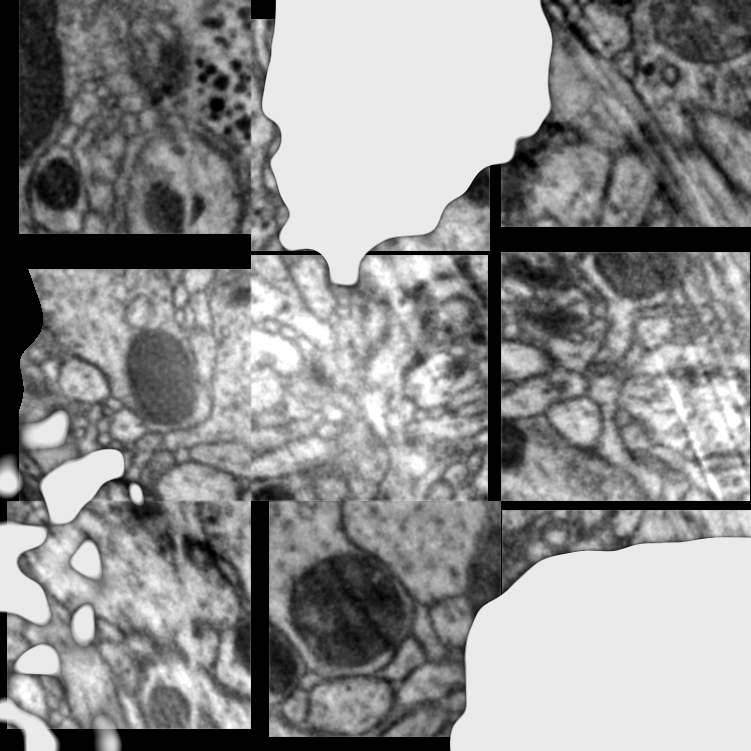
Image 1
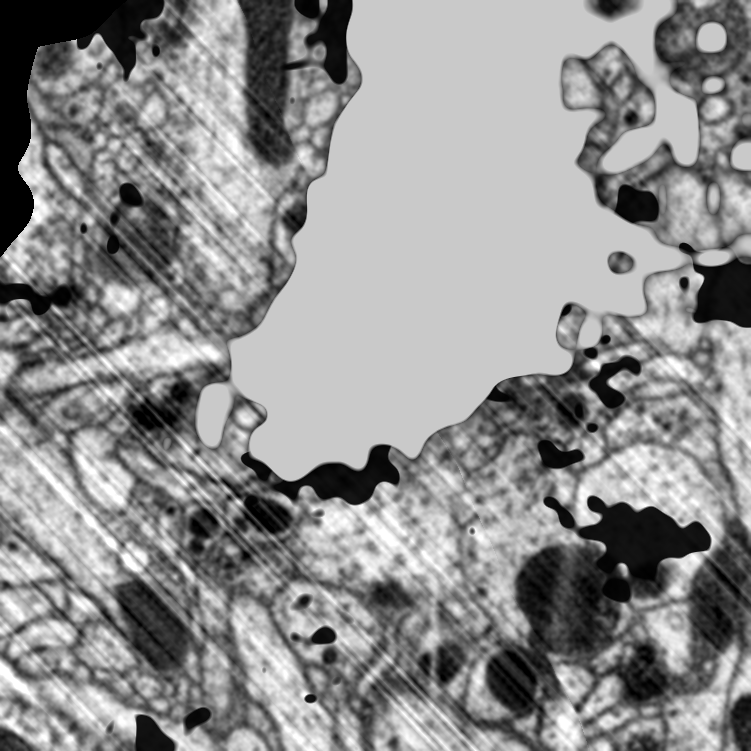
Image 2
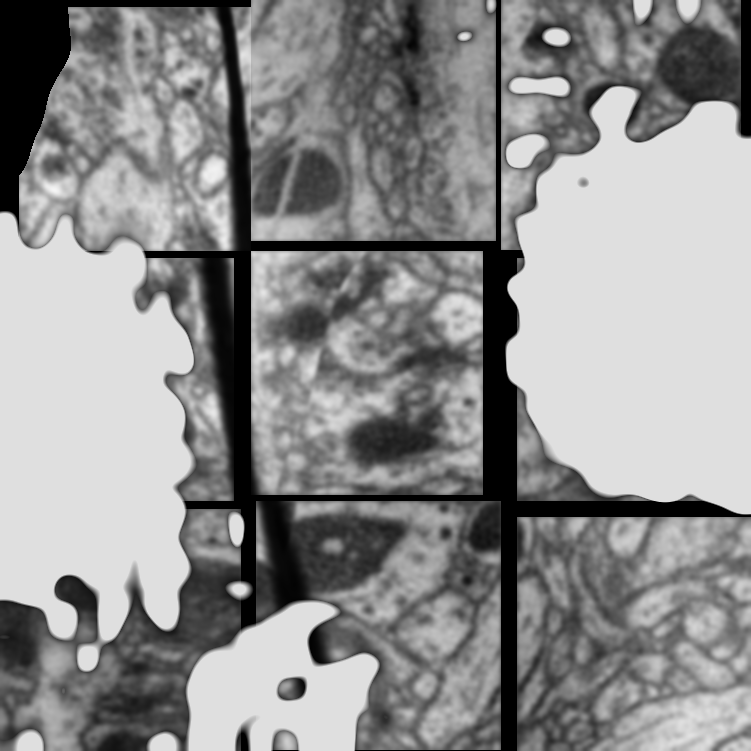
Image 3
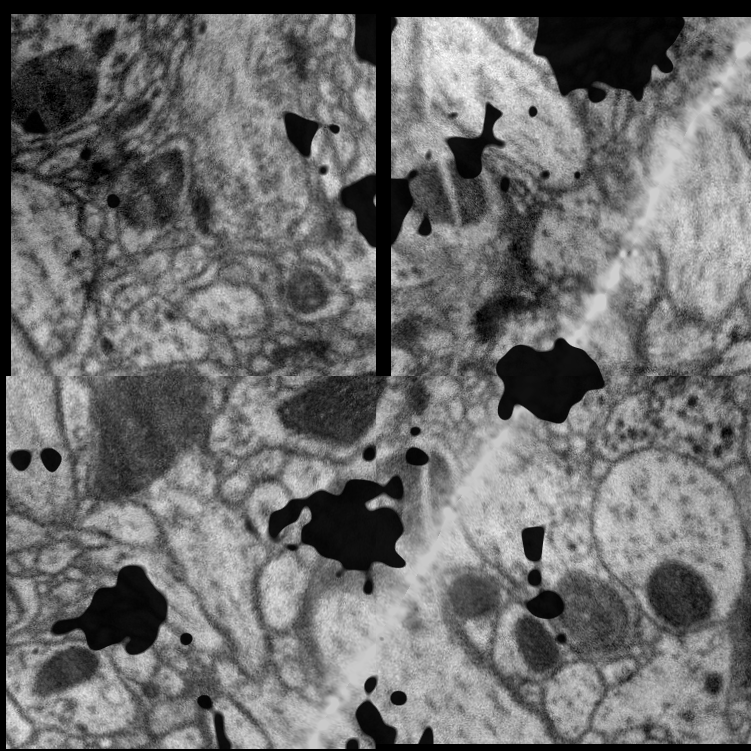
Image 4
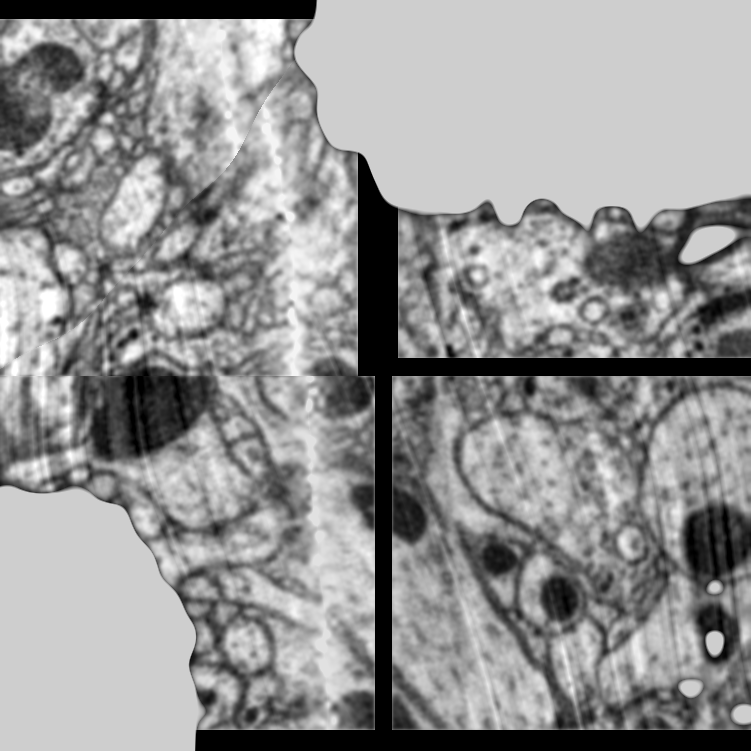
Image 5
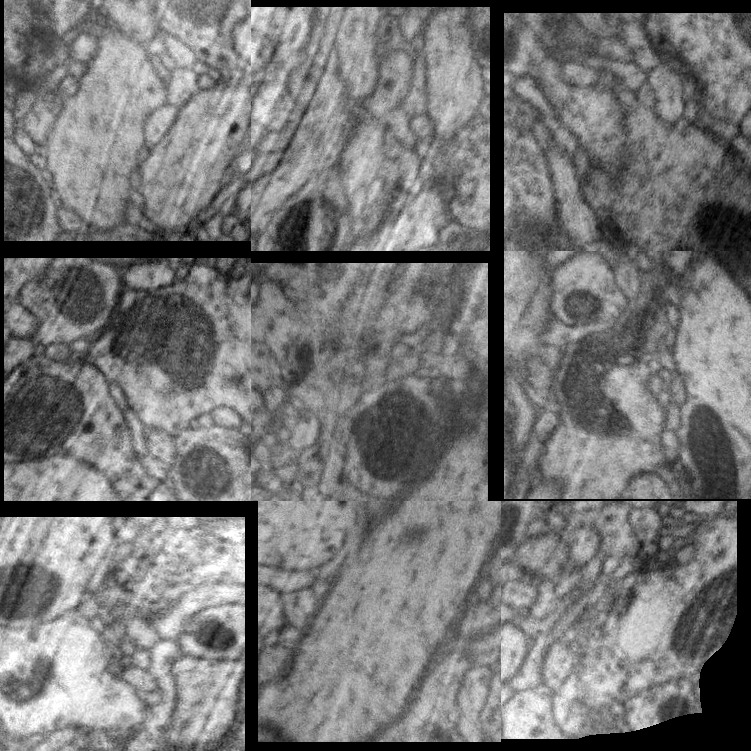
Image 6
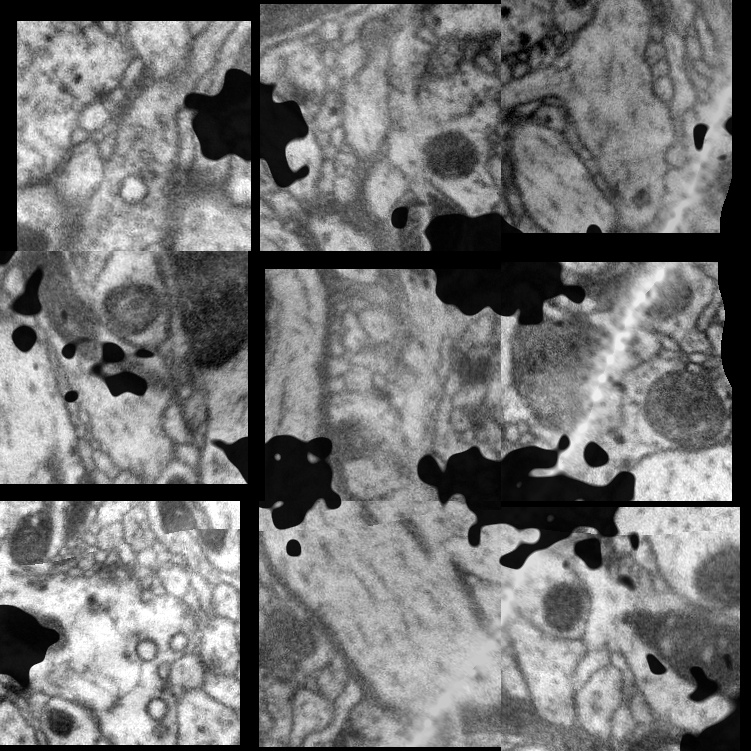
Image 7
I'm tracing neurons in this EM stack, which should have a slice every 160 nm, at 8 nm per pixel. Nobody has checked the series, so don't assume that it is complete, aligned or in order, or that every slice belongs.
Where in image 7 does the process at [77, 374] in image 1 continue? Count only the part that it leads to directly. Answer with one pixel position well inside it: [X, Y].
[187, 674]

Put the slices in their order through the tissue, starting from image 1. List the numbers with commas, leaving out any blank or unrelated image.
1, 2, 3, 4, 5, 6, 7

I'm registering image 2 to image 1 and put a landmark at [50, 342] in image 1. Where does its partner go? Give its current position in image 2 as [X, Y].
[41, 590]

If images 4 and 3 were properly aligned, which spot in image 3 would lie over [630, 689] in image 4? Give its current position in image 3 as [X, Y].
[151, 668]

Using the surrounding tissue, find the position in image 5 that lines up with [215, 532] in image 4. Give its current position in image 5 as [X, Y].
[214, 495]

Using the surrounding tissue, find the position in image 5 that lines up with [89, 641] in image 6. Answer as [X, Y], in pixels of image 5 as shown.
[658, 591]

